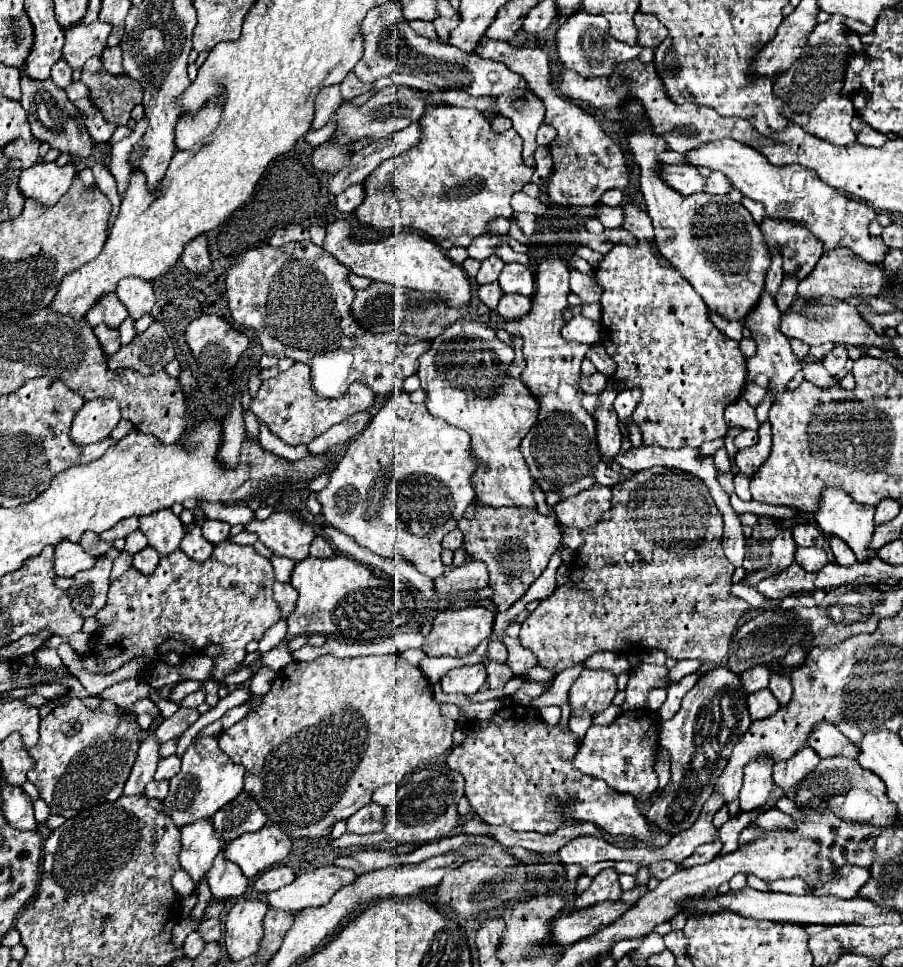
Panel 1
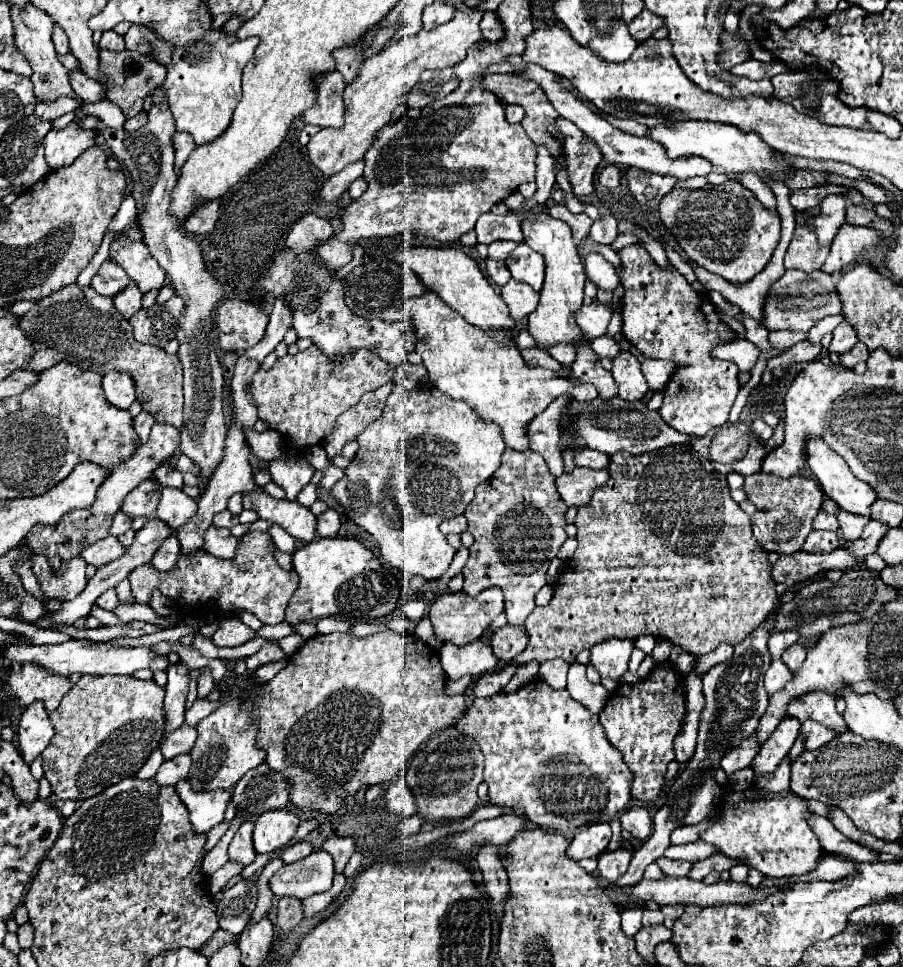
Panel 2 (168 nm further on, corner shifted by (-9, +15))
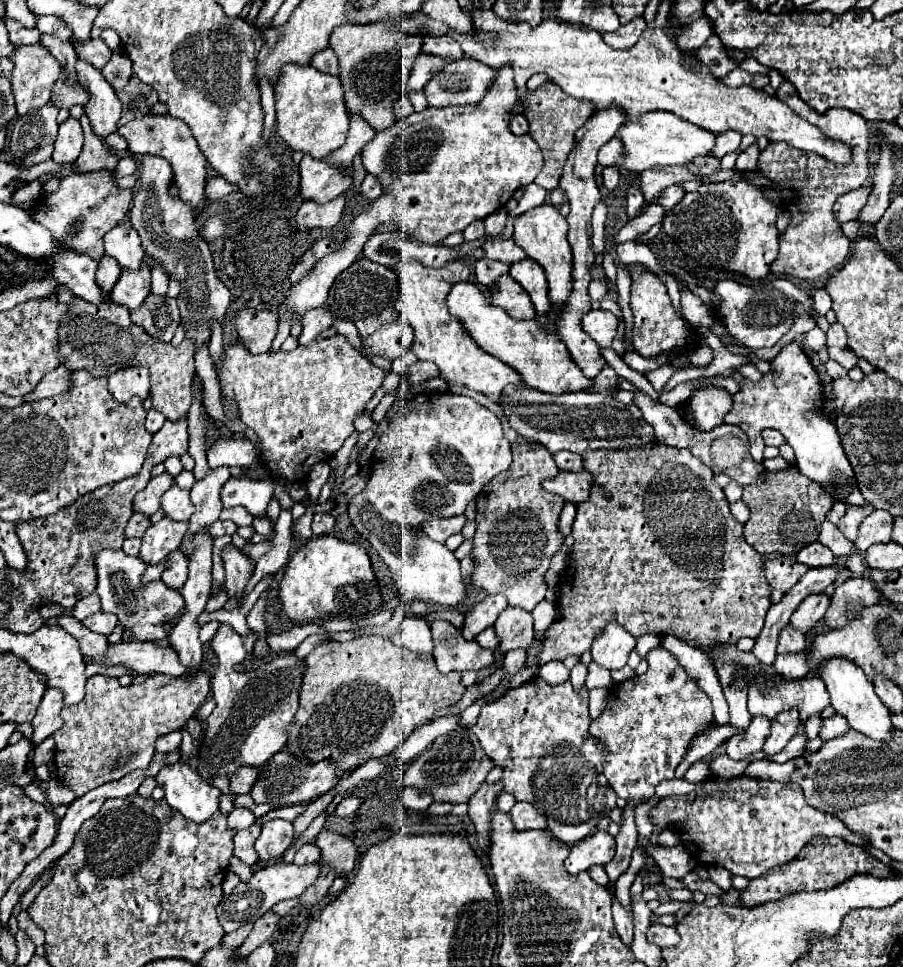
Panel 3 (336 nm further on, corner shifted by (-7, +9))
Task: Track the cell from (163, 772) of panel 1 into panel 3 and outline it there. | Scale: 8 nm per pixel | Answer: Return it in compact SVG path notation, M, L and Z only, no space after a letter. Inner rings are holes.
M169 732L169 734L163 734L163 738L157 738L157 752L161 754L169 754L169 752L175 752L181 748L181 732Z

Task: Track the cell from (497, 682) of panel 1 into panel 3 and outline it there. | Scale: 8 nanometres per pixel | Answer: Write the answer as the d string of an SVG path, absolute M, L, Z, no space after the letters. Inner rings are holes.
M511 606L503 610L503 614L495 620L493 628L499 638L499 652L503 654L517 648L527 650L535 638L531 614L519 608L511 608Z

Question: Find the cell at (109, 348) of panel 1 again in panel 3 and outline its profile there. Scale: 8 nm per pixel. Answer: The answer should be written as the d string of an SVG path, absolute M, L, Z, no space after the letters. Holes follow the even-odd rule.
M143 266L143 270L139 270L139 274L131 274L129 270L123 270L119 282L115 284L115 288L111 292L111 300L127 306L133 312L149 296L149 284L151 284L149 266Z

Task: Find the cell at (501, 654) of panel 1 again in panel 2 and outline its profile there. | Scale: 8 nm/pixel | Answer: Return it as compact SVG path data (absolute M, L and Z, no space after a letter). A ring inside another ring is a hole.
M507 448L503 452L503 462L499 470L475 490L475 498L465 510L469 532L473 534L475 542L473 546L469 546L469 560L463 568L463 578L465 578L463 592L469 596L477 596L485 588L491 588L491 586L501 588L505 592L505 612L507 612L509 624L523 626L525 618L535 608L535 594L547 584L545 574L547 574L551 558L557 556L559 548L567 540L565 512L567 512L567 506L557 496L555 478L549 472L543 456L533 450L517 452L513 448Z

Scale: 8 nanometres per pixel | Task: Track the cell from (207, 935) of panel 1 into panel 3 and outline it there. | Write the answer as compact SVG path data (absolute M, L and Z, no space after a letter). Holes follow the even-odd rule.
M275 862L271 866L265 866L263 870L255 872L249 882L239 882L233 892L229 896L223 896L221 902L217 904L217 918L223 926L225 932L233 932L239 926L247 924L247 922L255 922L257 918L261 918L273 904L281 902L281 900L289 900L289 898L297 898L301 896L309 886L315 884L315 880L319 878L321 868L319 864L283 864L283 862Z

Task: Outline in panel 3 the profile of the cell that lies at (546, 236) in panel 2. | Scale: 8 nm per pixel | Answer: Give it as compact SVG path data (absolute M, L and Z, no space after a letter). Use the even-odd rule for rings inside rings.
M549 204L537 206L535 210L529 210L517 218L513 240L527 252L529 258L533 258L537 264L543 266L549 282L551 308L561 310L573 292L573 254L567 242L567 220L559 214L555 206Z

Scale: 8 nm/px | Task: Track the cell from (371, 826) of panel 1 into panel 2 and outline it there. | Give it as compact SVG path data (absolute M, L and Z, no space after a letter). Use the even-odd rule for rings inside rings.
M405 778L395 780L385 794L385 808L389 812L401 814L401 816L413 816L417 812L417 802L413 800L413 794L405 782Z

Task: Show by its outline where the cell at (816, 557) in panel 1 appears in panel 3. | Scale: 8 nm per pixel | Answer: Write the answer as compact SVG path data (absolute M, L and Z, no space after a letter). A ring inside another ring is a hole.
M813 542L813 544L805 546L805 548L797 554L797 562L807 564L809 568L831 566L833 560L835 560L835 556L833 556L831 550L827 550L827 546L823 546L821 542Z

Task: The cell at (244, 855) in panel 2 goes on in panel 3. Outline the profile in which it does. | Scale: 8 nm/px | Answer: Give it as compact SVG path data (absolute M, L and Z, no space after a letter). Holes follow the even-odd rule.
M251 824L249 828L239 830L235 834L235 850L233 850L233 856L237 856L247 866L253 866L259 860L257 858L257 852L253 850L253 842L257 840L259 832L261 832L261 826L259 824Z

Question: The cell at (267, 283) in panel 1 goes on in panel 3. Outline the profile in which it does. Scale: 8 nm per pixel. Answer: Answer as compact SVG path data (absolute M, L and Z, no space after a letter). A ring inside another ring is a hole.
M399 318L397 322L381 326L369 338L361 340L365 354L381 356L391 362L403 356L403 352L411 348L411 342L413 342L413 334L411 334L411 324L407 322L407 318Z

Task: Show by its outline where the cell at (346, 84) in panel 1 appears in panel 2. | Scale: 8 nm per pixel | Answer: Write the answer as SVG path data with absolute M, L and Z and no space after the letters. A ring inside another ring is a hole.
M347 46L335 50L333 52L333 58L335 58L335 70L339 70L343 74L343 80L345 82L349 82L349 80L355 78L357 68L365 60L361 48L347 48Z

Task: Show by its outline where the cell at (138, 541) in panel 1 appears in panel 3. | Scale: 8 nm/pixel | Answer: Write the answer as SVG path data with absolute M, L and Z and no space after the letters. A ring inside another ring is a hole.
M163 518L161 522L149 526L141 538L141 562L145 562L147 566L161 562L169 552L181 546L187 528L187 522L171 522L169 518Z

